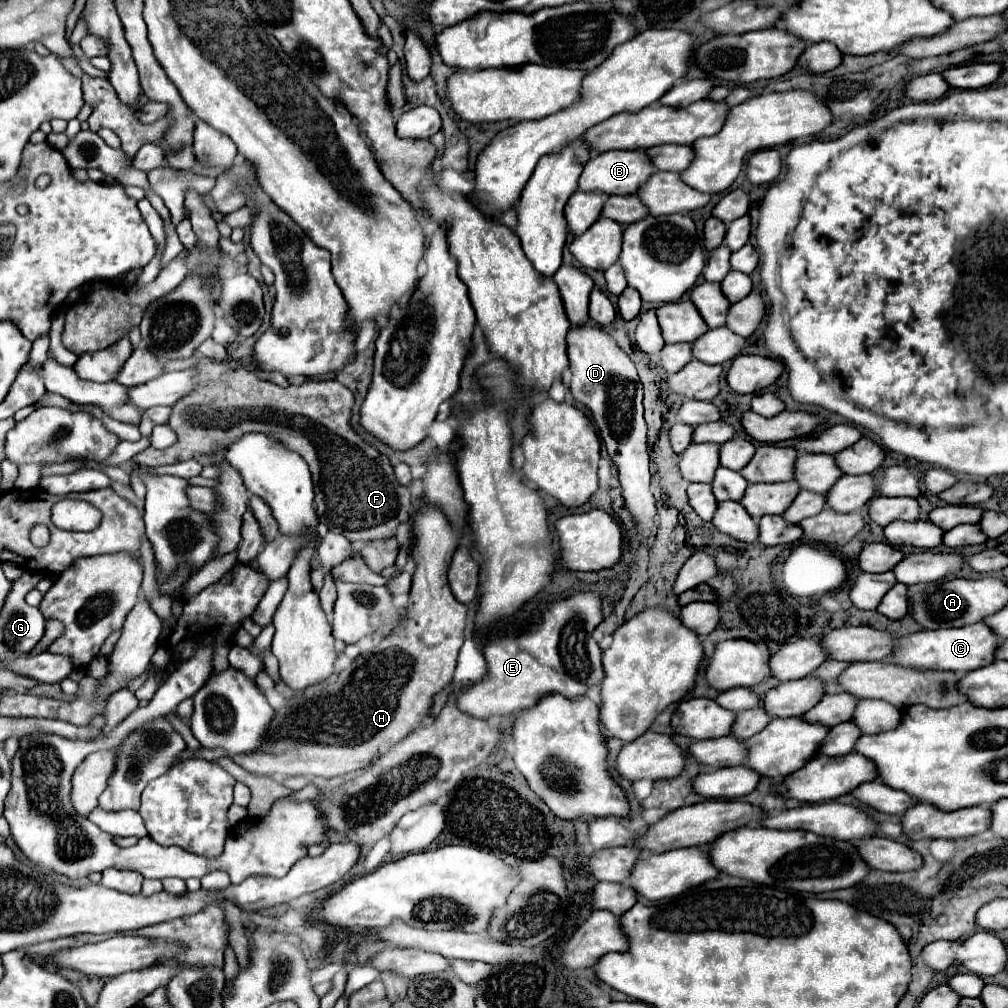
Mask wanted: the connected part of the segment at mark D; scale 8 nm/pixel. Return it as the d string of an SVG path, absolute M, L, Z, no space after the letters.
M588 320L586 324L574 324L566 336L566 342L572 372L572 396L592 412L592 418L606 444L606 450L618 468L626 508L640 526L642 536L652 538L656 530L656 506L654 496L648 490L650 458L646 448L646 422L642 418L642 382L638 378L636 366L622 352L616 340L610 334L606 334L594 320Z

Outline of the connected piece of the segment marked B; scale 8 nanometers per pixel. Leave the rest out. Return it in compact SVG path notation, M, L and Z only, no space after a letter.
M644 148L638 150L608 150L590 158L580 176L580 190L600 190L604 194L636 194L644 180L648 180L656 168L652 168L652 160L648 160L648 152Z

